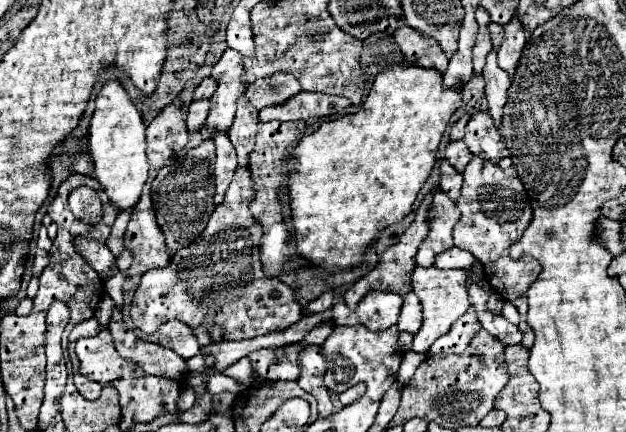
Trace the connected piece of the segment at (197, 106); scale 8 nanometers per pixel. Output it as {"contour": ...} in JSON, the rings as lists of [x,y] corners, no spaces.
{"contour":[[[202,100],[202,102],[192,102],[188,106],[188,118],[186,118],[186,126],[188,126],[188,132],[198,132],[204,122],[206,122],[206,116],[208,116],[208,110],[210,110],[210,102],[208,100]]]}

